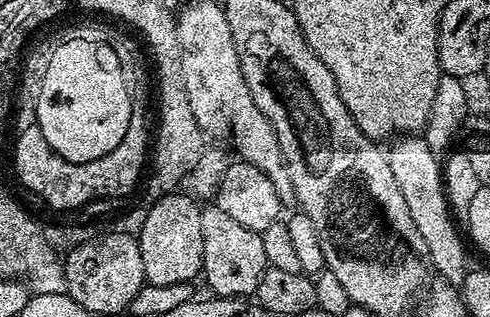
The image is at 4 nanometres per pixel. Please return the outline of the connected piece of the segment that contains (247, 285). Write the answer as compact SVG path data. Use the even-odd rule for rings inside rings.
M208 205L202 207L200 213L200 233L204 236L204 257L202 258L202 275L206 283L211 287L213 294L220 299L241 299L250 297L257 292L260 285L260 277L264 277L268 266L264 257L264 241L261 234L252 229L247 229L245 225L240 225L240 221L228 217L224 209L217 205Z

